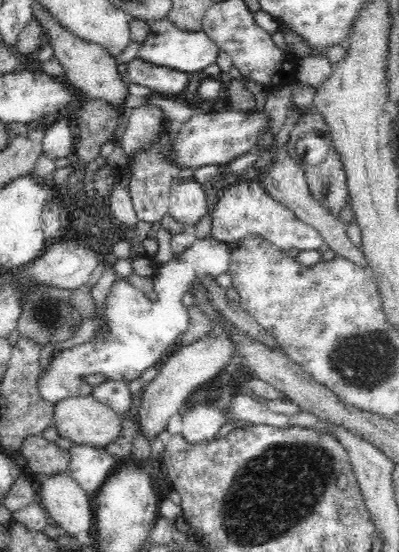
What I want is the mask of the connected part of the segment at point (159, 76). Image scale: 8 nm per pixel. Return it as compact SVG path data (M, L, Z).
M133 59L127 65L126 80L129 83L151 88L155 93L168 97L181 97L189 83L189 74L172 68L154 66L153 63Z

